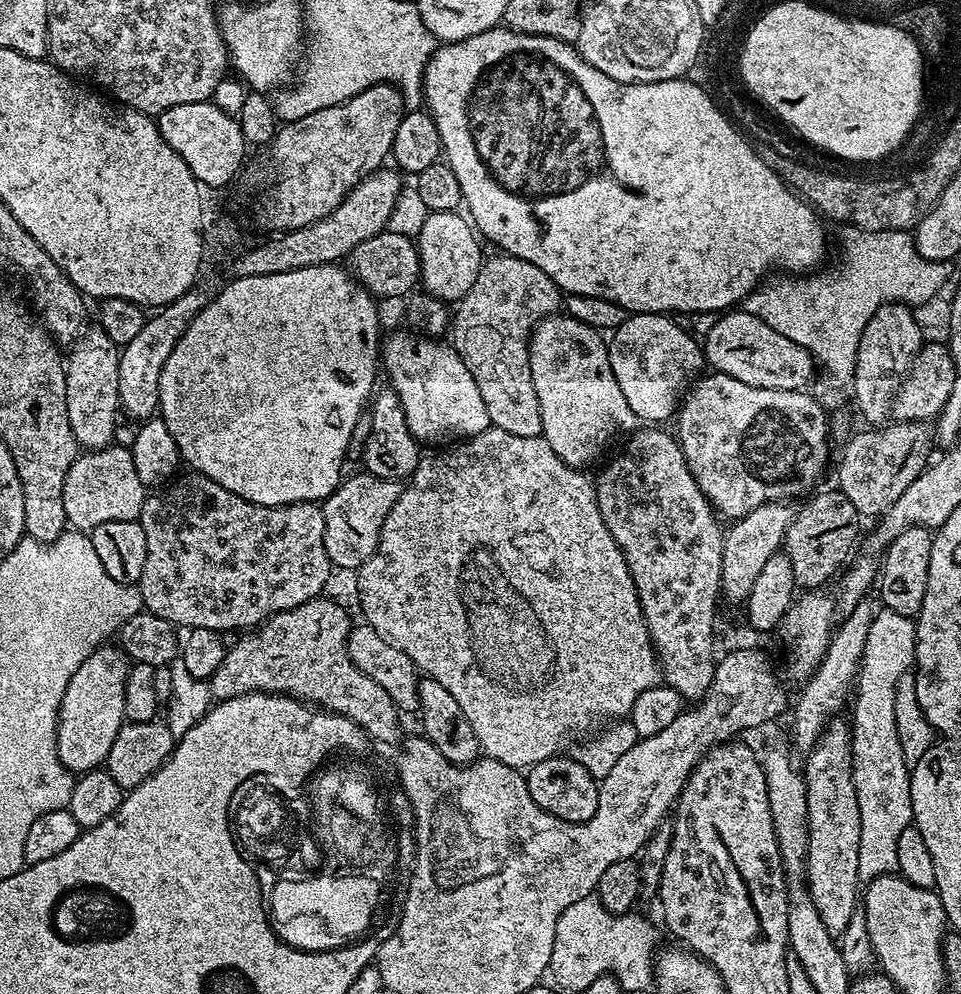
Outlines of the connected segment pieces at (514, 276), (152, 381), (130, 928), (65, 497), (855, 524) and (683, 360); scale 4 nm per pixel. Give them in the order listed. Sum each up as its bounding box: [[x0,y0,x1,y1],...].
[[450,254,562,438],[118,286,213,422],[48,880,135,948],[58,447,146,530],[783,490,862,590],[607,312,705,422]]

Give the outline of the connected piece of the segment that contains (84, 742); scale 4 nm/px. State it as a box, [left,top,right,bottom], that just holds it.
[56,646,130,774]

